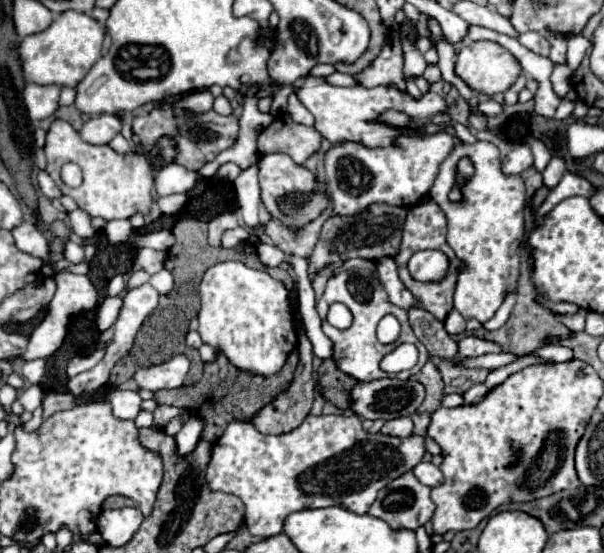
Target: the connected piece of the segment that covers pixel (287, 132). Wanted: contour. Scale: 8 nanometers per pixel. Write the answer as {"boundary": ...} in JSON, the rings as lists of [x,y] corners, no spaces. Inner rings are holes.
{"boundary":[[[283,115],[259,133],[261,153],[287,153],[295,163],[305,163],[321,145],[321,133],[315,127],[303,127]]]}

